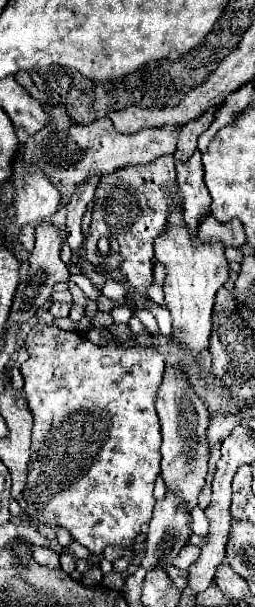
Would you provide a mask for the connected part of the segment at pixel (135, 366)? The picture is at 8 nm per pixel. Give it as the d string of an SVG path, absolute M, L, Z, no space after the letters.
M42 321L30 329L30 333L24 339L24 347L28 351L28 359L20 365L20 373L24 377L24 393L26 393L28 405L34 415L32 453L30 453L32 457L30 457L30 465L28 465L28 483L22 493L22 497L28 503L28 507L26 507L28 517L32 517L48 527L66 527L70 531L70 535L80 545L88 547L94 555L102 555L102 551L108 545L118 545L118 547L126 549L140 533L140 527L150 521L152 509L154 509L152 489L154 489L156 477L160 475L160 443L162 443L160 423L158 423L158 415L154 409L154 401L156 401L158 385L162 381L164 355L156 347L124 347L124 345L116 345L116 343L94 345L92 341L88 341L86 333L66 331L66 329L56 327L54 323L42 323Z

